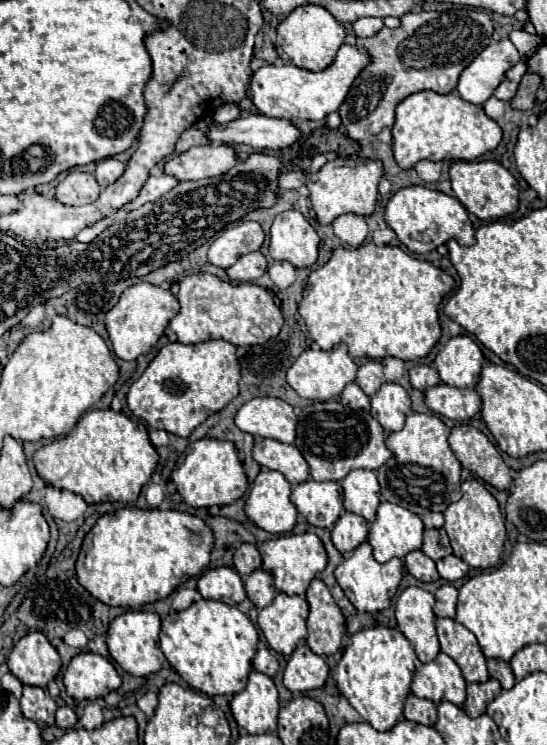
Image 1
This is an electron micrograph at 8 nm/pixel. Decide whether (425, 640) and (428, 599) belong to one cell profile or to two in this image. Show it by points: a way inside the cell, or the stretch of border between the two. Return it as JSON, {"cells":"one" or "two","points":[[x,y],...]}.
{"cells":"one","points":[[428,632],[422,603]]}

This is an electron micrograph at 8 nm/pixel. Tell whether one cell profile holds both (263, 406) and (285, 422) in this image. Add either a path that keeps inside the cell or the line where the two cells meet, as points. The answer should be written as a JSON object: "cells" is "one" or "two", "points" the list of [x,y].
{"cells":"one","points":[[275,421]]}

